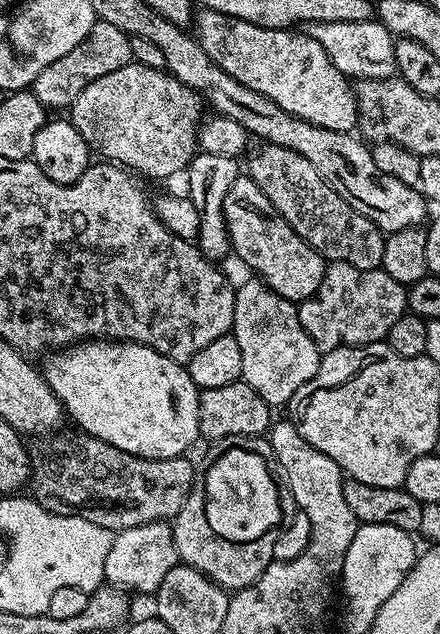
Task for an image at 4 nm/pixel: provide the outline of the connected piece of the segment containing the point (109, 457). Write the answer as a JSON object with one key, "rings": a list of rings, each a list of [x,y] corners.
{"rings":[[[57,431],[41,436],[30,445],[30,485],[31,488],[36,488],[34,499],[46,511],[58,515],[78,515],[82,519],[90,519],[90,523],[98,523],[98,527],[106,527],[113,531],[142,527],[142,523],[171,522],[172,518],[178,515],[178,511],[182,511],[192,490],[197,470],[195,464],[191,465],[188,462],[187,456],[170,459],[135,457],[126,451],[118,451],[118,447],[110,447],[110,443],[102,443],[102,439],[91,437],[89,433],[64,432]]]}

